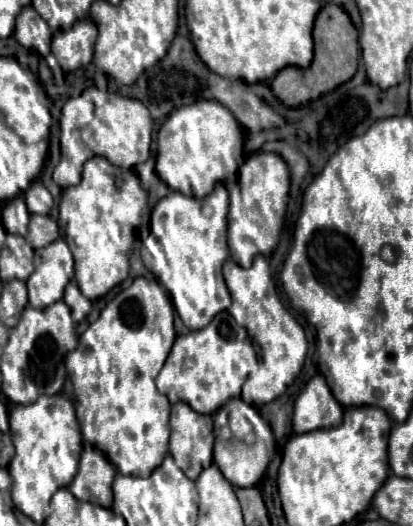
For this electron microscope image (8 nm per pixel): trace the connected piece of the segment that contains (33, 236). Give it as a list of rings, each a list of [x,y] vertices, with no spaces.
[[[32,215],[30,217],[30,231],[26,235],[26,241],[34,247],[46,247],[52,241],[56,241],[60,237],[58,233],[58,225],[56,221],[52,221],[48,215]]]

